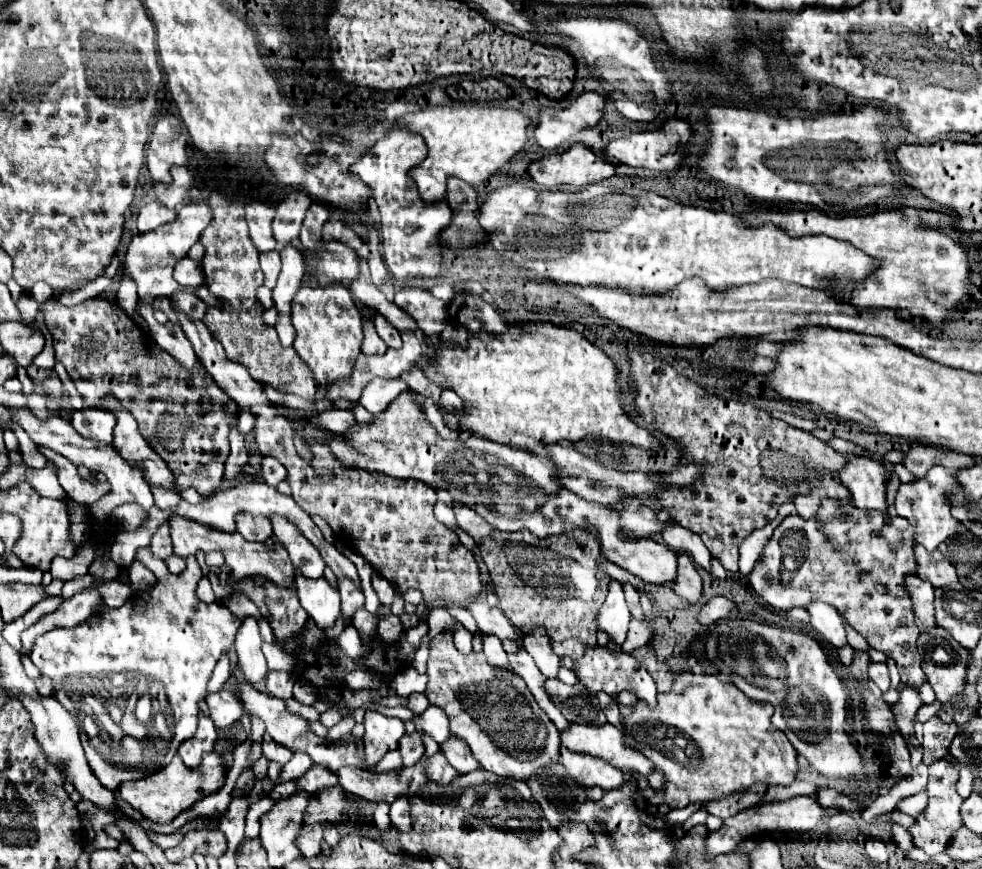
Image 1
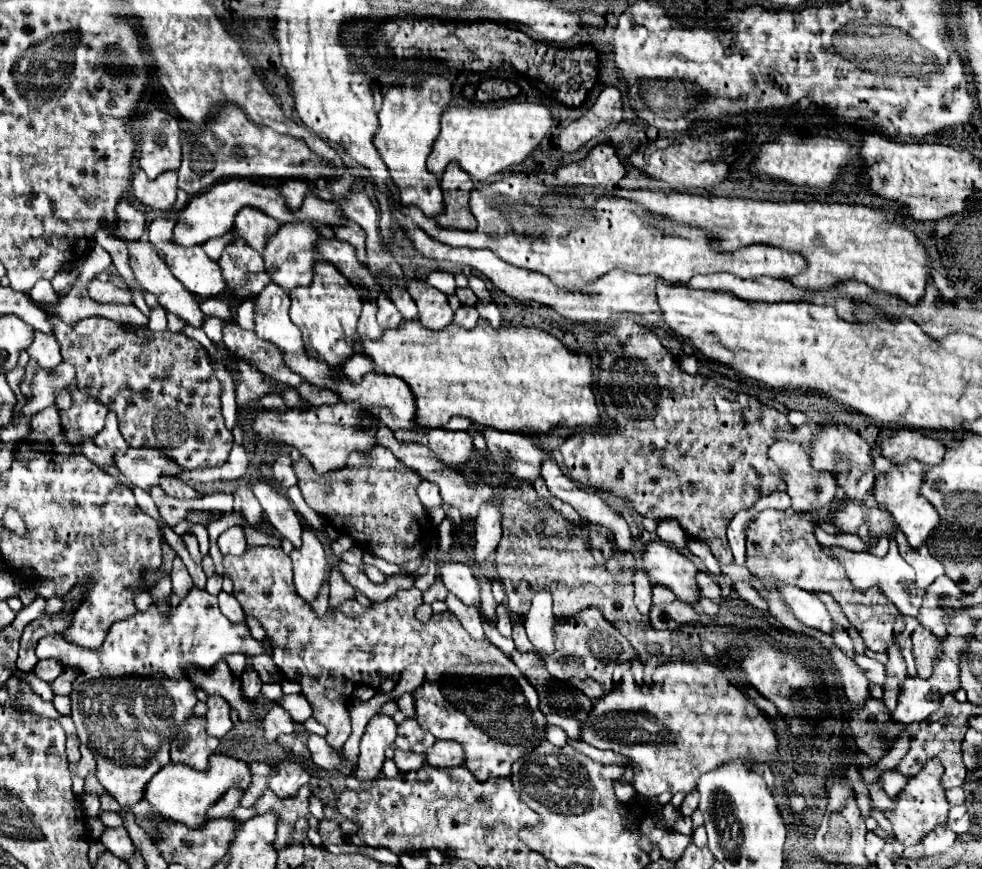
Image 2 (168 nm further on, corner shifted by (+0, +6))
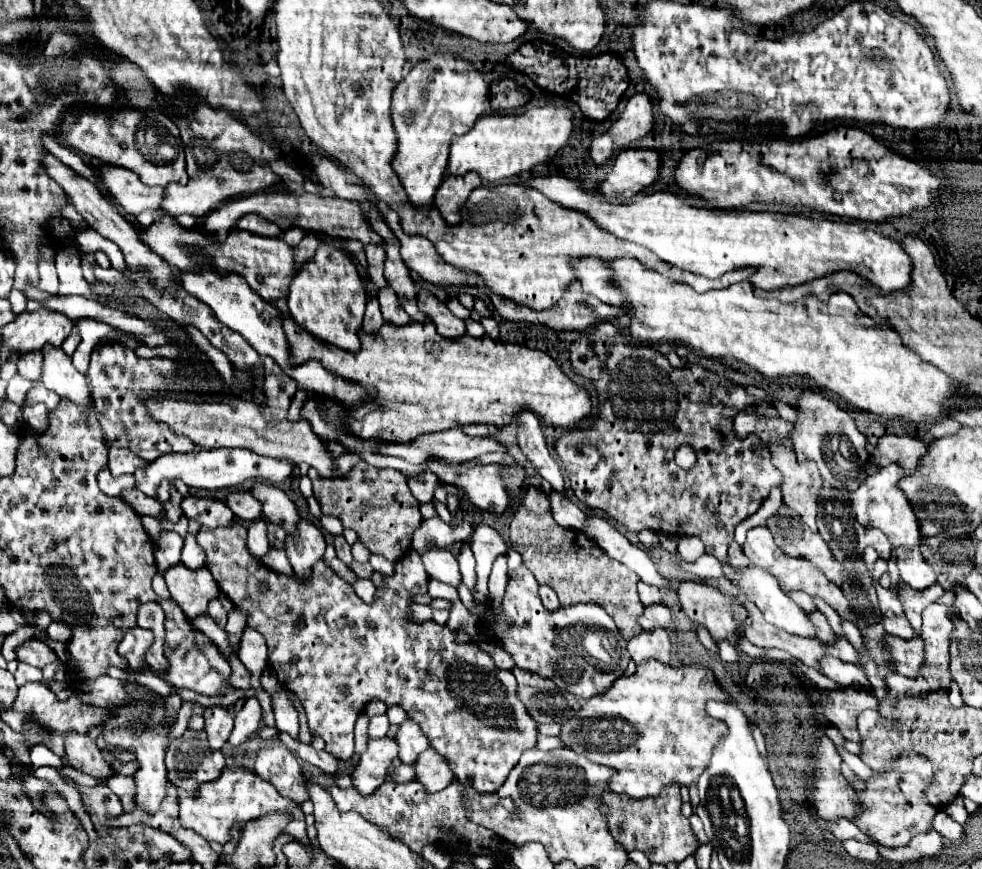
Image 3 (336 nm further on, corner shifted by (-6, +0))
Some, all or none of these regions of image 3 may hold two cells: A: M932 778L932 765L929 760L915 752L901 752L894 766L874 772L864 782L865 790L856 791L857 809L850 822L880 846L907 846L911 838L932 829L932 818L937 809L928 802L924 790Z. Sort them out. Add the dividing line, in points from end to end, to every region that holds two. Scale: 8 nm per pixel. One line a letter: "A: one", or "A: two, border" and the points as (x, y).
A: one

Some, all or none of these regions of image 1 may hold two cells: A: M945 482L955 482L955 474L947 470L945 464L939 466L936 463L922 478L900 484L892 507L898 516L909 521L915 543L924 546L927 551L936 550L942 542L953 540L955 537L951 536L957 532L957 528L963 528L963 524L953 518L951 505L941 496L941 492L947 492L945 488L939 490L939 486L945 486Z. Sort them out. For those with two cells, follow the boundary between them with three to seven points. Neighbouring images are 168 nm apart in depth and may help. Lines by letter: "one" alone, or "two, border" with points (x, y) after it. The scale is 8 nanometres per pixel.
A: one

